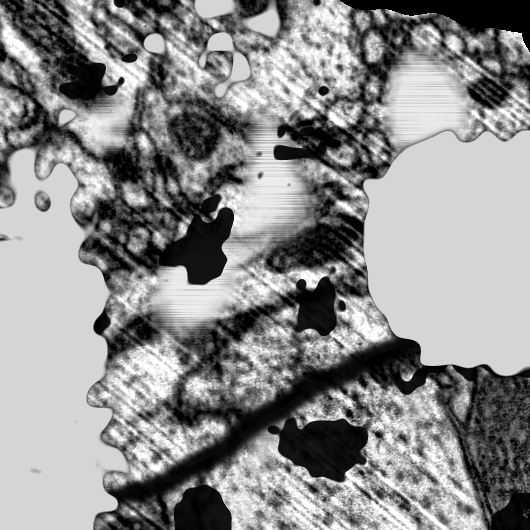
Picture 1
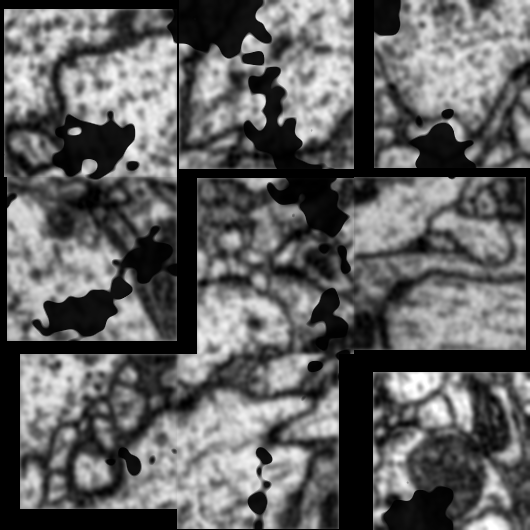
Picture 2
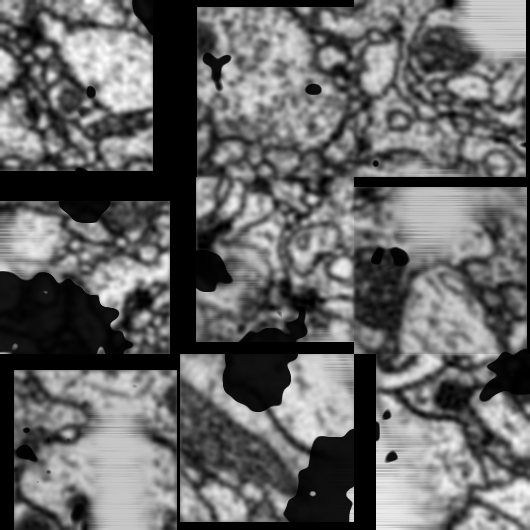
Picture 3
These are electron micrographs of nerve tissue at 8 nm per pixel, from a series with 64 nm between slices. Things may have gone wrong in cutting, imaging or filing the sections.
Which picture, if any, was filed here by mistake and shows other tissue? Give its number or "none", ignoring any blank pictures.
3

